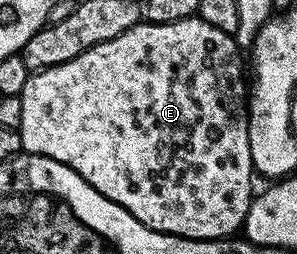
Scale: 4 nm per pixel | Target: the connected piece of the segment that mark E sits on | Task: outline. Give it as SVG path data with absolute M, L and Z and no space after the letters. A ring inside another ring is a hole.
M194 16L187 20L175 20L175 24L155 24L142 20L123 32L123 36L115 36L115 40L99 44L83 52L83 56L75 56L75 60L67 60L67 64L30 73L19 96L23 104L23 120L19 127L21 149L27 154L47 156L51 160L59 160L59 164L67 164L67 168L83 176L83 180L87 180L95 192L107 196L107 200L131 212L135 220L161 234L174 234L180 238L232 238L244 227L249 205L255 197L255 171L249 143L247 66L241 63L241 55L243 50L237 45L234 35L211 28L211 24L202 18Z

